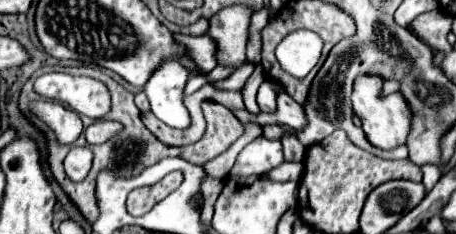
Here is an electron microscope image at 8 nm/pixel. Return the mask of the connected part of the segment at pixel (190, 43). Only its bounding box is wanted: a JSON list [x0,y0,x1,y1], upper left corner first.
[175,34,217,72]

